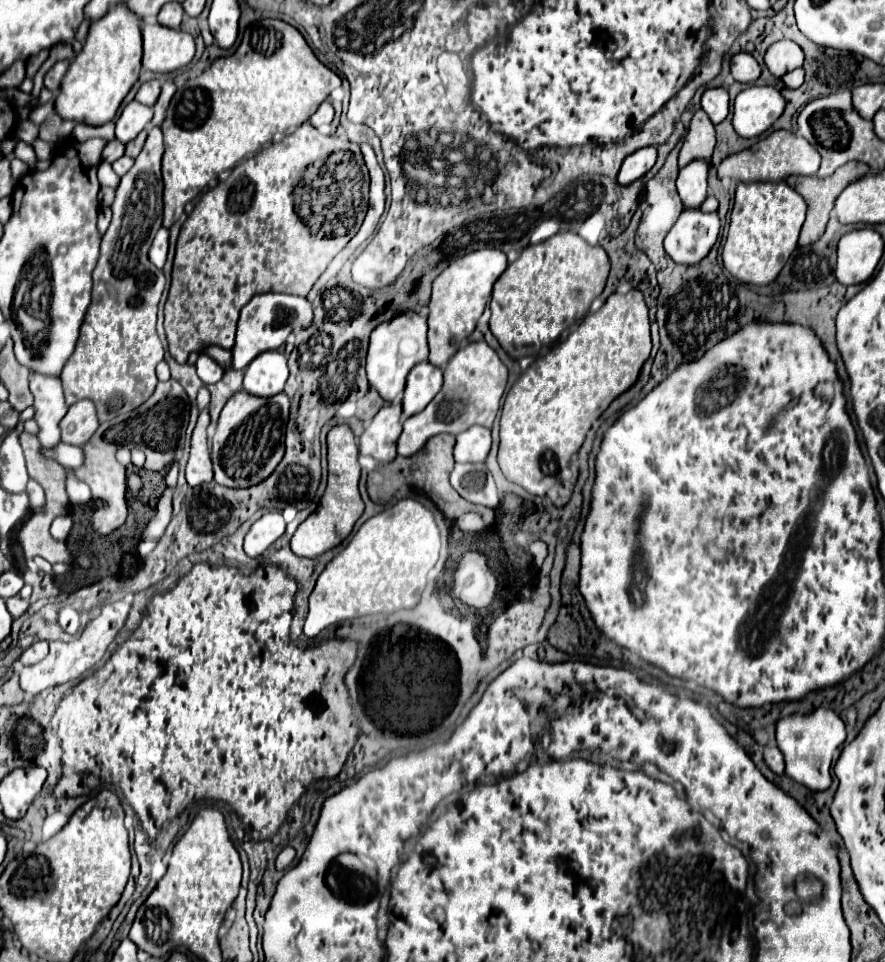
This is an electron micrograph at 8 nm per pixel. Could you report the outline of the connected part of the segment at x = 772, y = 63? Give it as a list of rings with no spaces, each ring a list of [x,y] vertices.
[[[792,40],[774,42],[764,54],[764,64],[774,78],[780,78],[780,76],[792,72],[794,68],[800,68],[802,62],[804,62],[804,52]]]

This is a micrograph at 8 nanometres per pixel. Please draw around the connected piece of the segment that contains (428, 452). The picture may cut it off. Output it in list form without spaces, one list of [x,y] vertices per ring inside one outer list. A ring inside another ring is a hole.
[[[438,434],[432,436],[424,448],[420,452],[416,452],[410,458],[394,458],[388,464],[380,464],[376,470],[372,470],[368,474],[368,494],[376,504],[386,504],[392,500],[392,496],[396,494],[396,490],[408,482],[414,482],[416,488],[424,490],[428,494],[428,498],[440,508],[440,512],[448,518],[448,520],[456,520],[458,516],[478,510],[474,504],[466,502],[464,498],[460,498],[460,494],[450,486],[450,470],[454,466],[454,456],[452,456],[452,448],[454,448],[454,436],[448,434]]]

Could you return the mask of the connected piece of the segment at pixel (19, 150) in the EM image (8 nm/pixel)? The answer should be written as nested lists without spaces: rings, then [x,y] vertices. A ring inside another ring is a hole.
[[[18,142],[18,146],[16,146],[16,158],[20,158],[22,162],[26,162],[30,166],[30,170],[36,170],[38,156],[36,156],[36,152],[34,152],[32,146],[28,146],[24,142]]]

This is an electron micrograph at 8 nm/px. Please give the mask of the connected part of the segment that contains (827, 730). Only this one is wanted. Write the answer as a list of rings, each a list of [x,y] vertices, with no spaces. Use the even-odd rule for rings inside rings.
[[[818,708],[816,712],[808,716],[796,714],[788,718],[780,718],[776,726],[776,742],[780,752],[784,754],[786,776],[790,776],[792,780],[804,784],[806,788],[814,792],[830,788],[832,784],[830,766],[832,766],[836,750],[840,750],[844,740],[846,740],[846,726],[840,720],[840,716],[830,708]],[[816,762],[820,762],[820,768],[816,766]]]

